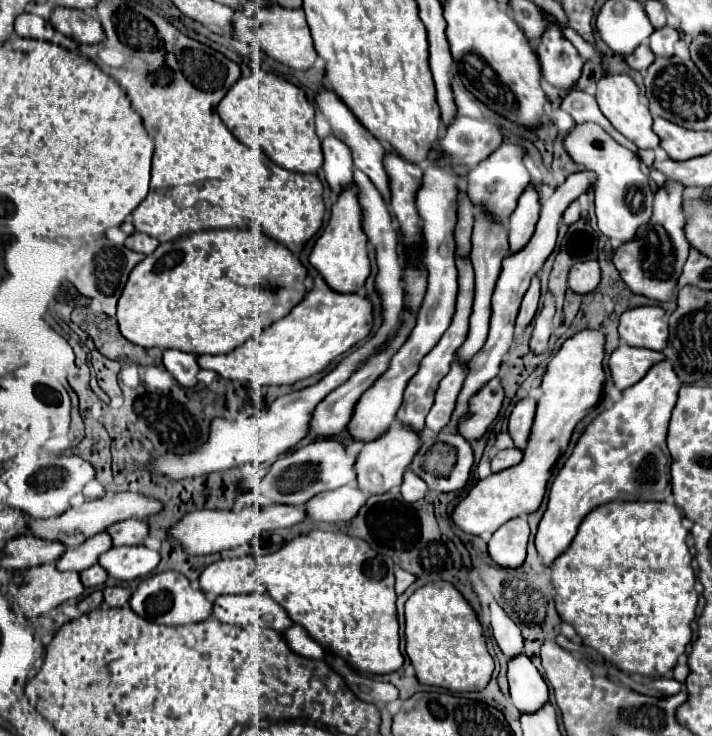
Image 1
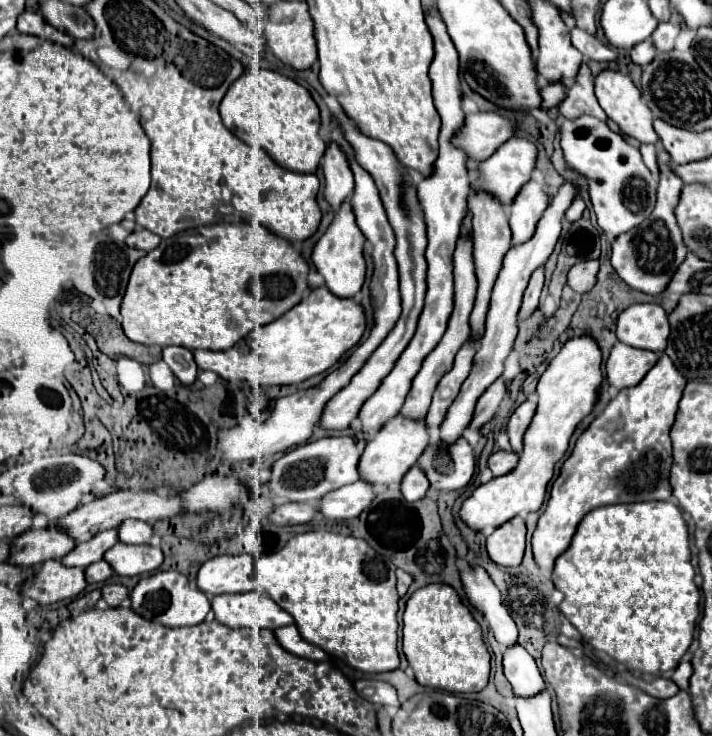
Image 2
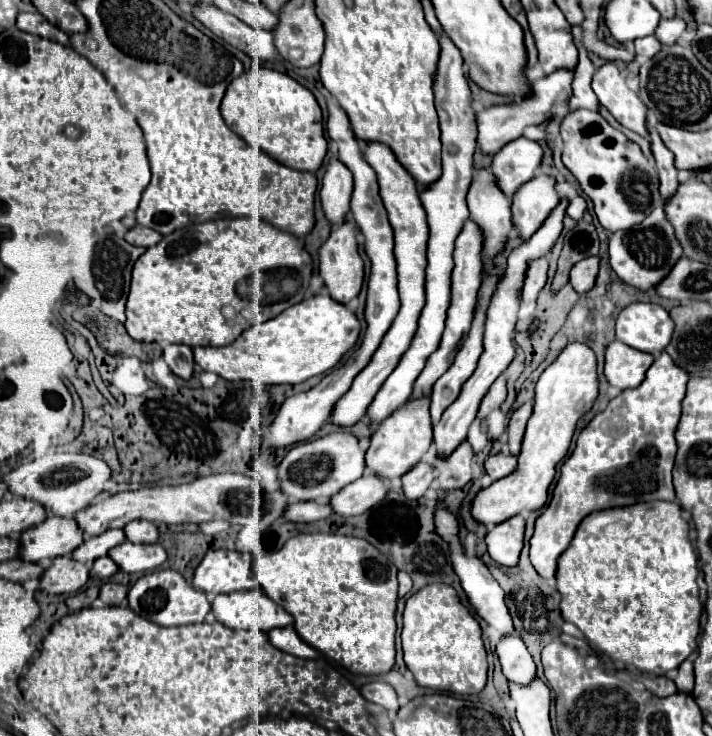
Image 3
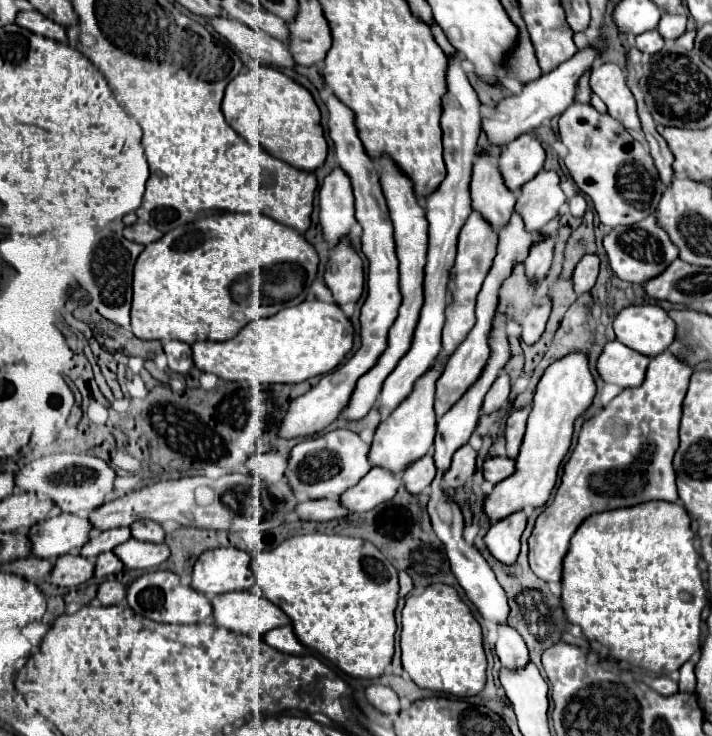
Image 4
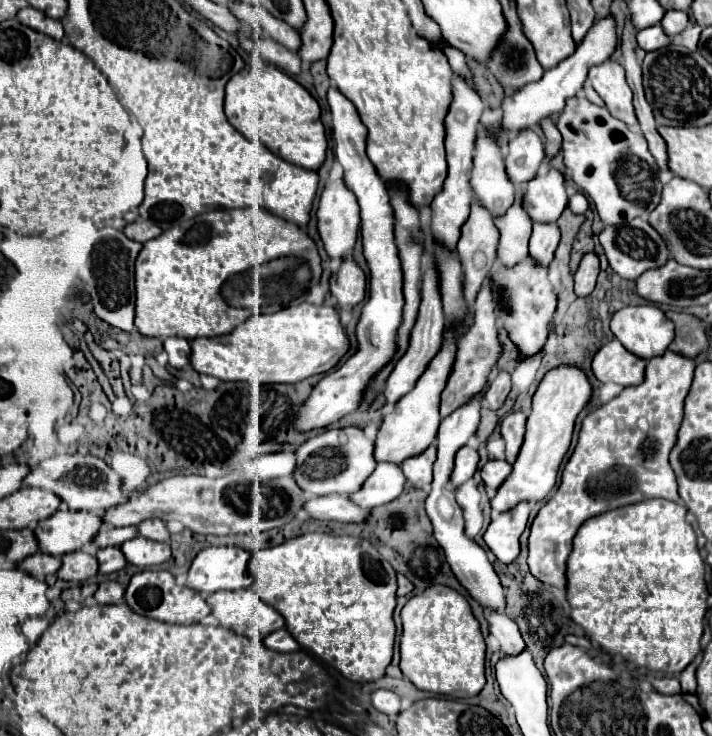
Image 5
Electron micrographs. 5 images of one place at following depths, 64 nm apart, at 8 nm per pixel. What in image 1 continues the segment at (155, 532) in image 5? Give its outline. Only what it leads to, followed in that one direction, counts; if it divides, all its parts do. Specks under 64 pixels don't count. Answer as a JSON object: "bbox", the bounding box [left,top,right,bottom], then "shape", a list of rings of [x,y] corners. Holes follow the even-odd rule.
{"bbox":[108,520,148,546],"shape":[[[122,520],[108,528],[114,546],[136,546],[148,536],[148,524],[144,520]]]}

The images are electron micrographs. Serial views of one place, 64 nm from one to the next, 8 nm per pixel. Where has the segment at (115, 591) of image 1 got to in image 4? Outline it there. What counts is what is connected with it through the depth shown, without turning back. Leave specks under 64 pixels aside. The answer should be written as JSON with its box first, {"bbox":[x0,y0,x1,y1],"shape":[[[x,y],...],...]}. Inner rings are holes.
{"bbox":[96,582,126,606],"shape":[[[102,582],[98,588],[96,598],[100,600],[102,606],[112,606],[112,604],[120,604],[126,596],[126,588],[120,582]]]}

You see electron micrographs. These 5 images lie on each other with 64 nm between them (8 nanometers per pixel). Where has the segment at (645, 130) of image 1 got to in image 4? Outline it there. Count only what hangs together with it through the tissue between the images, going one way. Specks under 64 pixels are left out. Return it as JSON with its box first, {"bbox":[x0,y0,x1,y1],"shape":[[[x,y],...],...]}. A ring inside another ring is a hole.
{"bbox":[590,64,640,130],"shape":[[[600,64],[590,72],[590,88],[608,106],[608,114],[618,118],[626,128],[640,130],[640,118],[636,112],[636,100],[626,86],[624,70],[616,64]]]}

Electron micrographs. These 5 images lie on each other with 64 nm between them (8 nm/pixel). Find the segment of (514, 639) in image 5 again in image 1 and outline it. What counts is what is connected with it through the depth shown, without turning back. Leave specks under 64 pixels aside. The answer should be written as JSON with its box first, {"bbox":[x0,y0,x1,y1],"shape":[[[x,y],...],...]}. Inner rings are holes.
{"bbox":[508,652,548,712],"shape":[[[524,652],[520,656],[508,658],[508,682],[510,696],[516,708],[522,712],[538,710],[548,698],[548,686],[544,678]]]}

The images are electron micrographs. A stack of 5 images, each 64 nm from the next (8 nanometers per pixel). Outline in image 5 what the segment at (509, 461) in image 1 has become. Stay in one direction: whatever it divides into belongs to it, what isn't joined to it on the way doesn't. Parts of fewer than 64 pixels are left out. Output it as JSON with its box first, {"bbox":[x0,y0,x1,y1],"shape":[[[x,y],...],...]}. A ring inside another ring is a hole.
{"bbox":[480,460,512,490],"shape":[[[488,460],[480,470],[484,484],[492,490],[498,490],[510,472],[512,472],[512,466],[506,460]]]}

